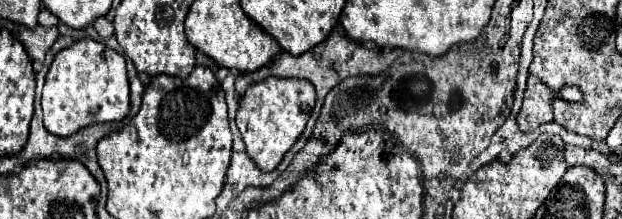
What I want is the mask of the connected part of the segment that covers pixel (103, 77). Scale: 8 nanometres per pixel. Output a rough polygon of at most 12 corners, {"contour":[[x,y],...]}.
{"contour":[[94,39],[56,53],[42,89],[58,137],[130,113],[124,57]]}

